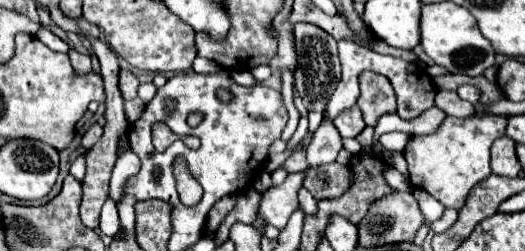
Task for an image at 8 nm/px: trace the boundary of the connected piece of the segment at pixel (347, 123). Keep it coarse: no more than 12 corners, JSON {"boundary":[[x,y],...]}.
{"boundary":[[358,106],[344,110],[334,126],[342,138],[356,138],[364,130]]}

